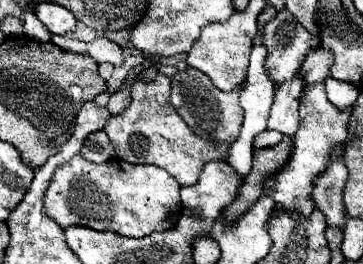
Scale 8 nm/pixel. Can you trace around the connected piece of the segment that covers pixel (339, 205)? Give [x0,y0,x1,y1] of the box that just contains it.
[313,148,347,228]

